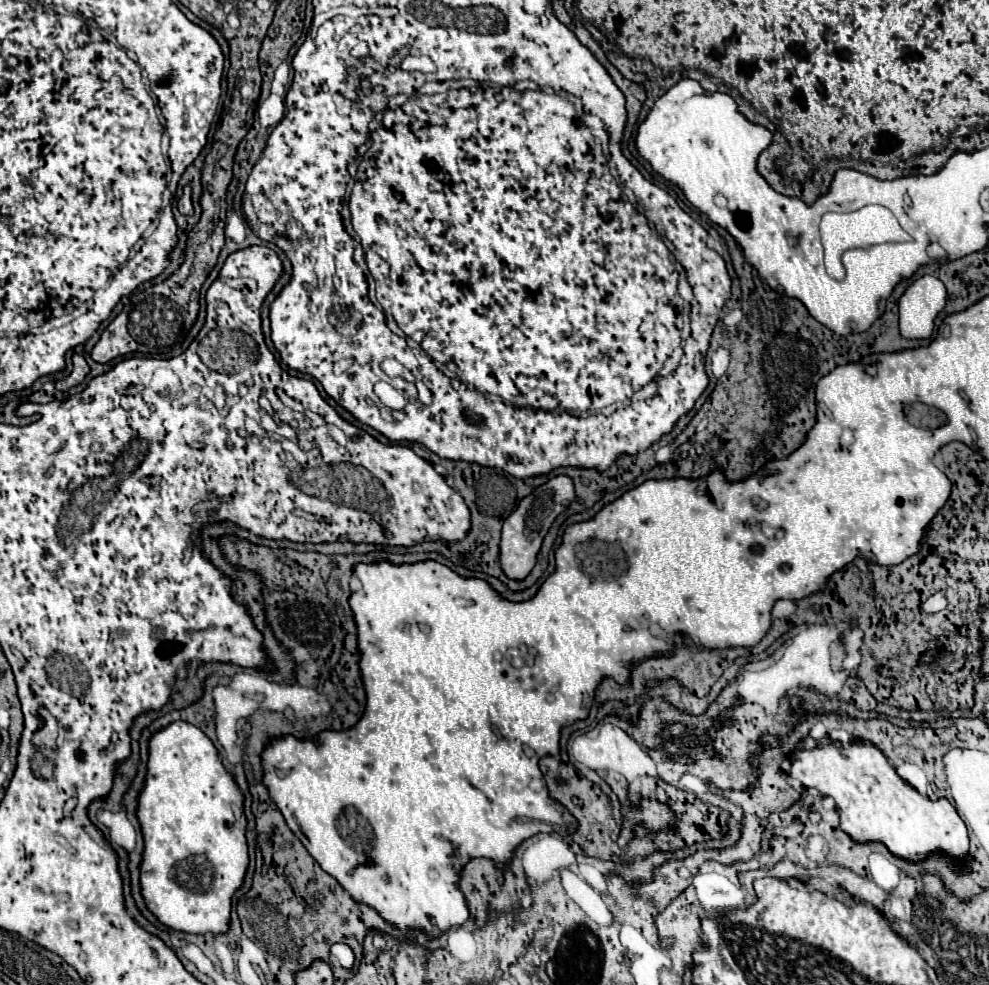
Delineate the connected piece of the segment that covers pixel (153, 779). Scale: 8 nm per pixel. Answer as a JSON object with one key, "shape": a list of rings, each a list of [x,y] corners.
{"shape":[[[172,722],[152,736],[138,820],[144,834],[140,884],[150,912],[180,932],[228,932],[232,896],[244,884],[250,862],[244,796],[224,768],[216,746],[200,728]]]}

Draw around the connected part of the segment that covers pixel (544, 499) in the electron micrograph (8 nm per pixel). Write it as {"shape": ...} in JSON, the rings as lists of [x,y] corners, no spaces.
{"shape":[[[556,476],[542,484],[540,488],[536,488],[530,496],[526,496],[518,504],[518,508],[506,518],[500,540],[500,568],[510,580],[524,580],[532,572],[544,536],[548,534],[554,520],[566,510],[566,506],[570,506],[572,500],[574,500],[572,480],[568,476]]]}

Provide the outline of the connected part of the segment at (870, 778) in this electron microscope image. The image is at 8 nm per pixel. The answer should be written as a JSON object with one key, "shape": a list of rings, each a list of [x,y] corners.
{"shape":[[[830,742],[826,748],[798,750],[792,756],[790,776],[800,780],[806,788],[816,788],[824,796],[832,796],[838,804],[840,828],[858,844],[880,842],[890,850],[890,854],[902,860],[910,860],[910,862],[924,862],[932,854],[946,854],[948,858],[960,864],[966,862],[968,832],[956,808],[946,798],[932,802],[928,796],[922,796],[920,792],[916,792],[910,784],[906,784],[896,774],[896,770],[890,766],[886,756],[878,752],[878,748],[874,748],[872,744],[854,742],[850,746],[842,746],[840,742]]]}

